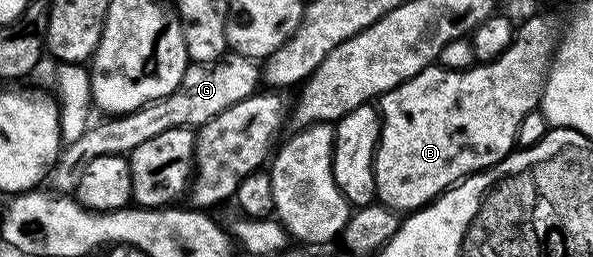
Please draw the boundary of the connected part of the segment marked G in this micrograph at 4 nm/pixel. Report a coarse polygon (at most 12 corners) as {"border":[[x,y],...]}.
{"border":[[256,60],[191,63],[181,85],[64,146],[50,190],[70,196],[93,157],[165,129],[198,129],[261,87]]}

